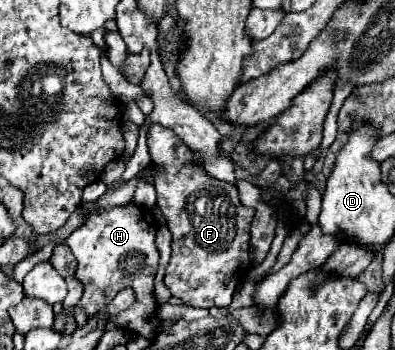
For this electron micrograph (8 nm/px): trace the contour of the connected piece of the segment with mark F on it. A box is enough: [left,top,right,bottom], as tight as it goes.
[148,124,254,308]

